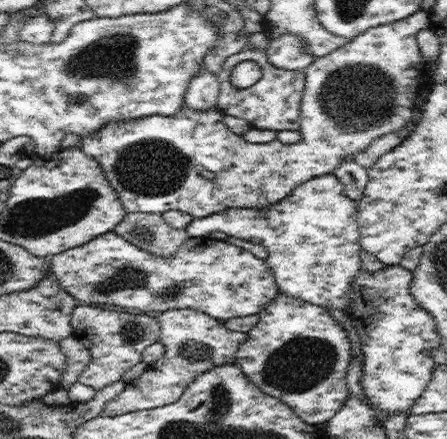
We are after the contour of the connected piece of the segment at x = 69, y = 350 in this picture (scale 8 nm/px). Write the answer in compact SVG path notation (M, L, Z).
M75 335L62 339L58 344L67 356L67 365L60 381L60 387L67 390L78 381L78 377L85 371L91 361L91 354L89 348L83 345L83 342Z

